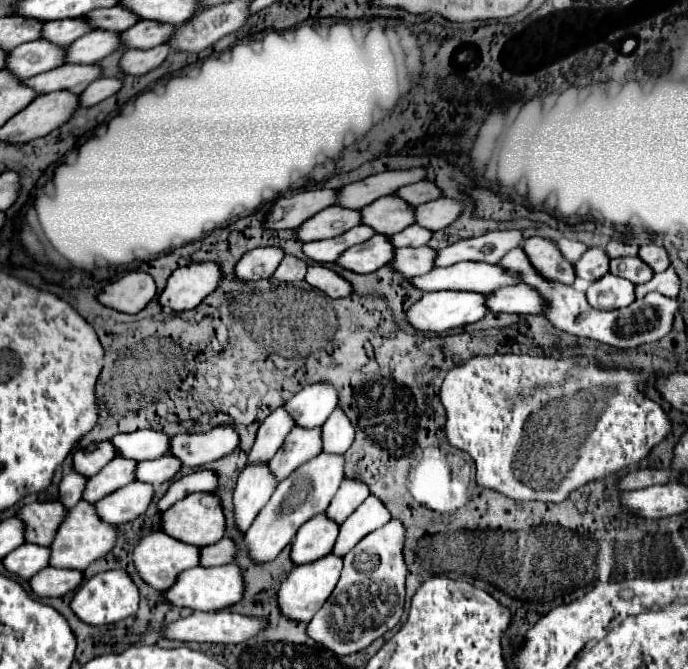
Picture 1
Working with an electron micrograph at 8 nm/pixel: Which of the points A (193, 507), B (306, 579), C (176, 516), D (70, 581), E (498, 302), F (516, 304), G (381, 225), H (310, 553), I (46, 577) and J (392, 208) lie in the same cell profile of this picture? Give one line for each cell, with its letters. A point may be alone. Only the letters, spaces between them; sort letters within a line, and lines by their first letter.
A C
B
D I
E F
G J
H

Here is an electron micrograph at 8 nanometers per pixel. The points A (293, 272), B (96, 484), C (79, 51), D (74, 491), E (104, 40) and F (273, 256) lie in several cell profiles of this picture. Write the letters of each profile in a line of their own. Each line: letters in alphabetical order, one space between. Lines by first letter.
A
B
C E
D
F

